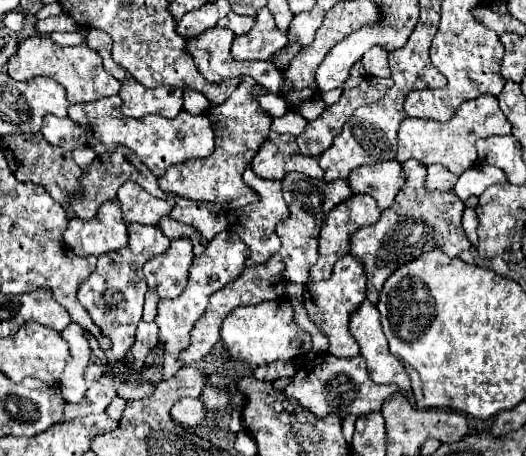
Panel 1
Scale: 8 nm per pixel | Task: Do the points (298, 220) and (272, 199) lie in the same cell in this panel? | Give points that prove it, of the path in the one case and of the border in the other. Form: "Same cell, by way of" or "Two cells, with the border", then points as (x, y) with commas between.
Two cells, with the border (279, 253), (282, 241), (276, 234), (276, 226), (289, 216), (289, 208), (284, 200), (281, 189), (281, 181)

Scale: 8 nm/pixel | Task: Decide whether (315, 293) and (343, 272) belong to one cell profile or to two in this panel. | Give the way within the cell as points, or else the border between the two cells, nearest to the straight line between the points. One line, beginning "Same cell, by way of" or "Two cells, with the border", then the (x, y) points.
Same cell, by way of (333, 287)

